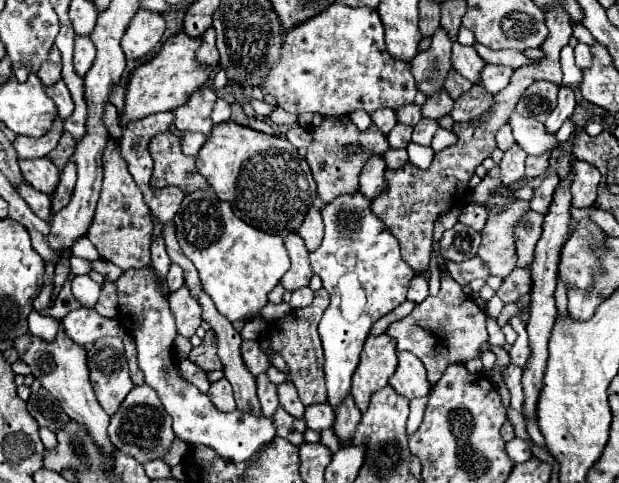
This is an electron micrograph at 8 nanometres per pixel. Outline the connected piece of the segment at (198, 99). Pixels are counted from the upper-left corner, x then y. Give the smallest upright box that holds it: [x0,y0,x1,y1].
[174,88,216,136]

